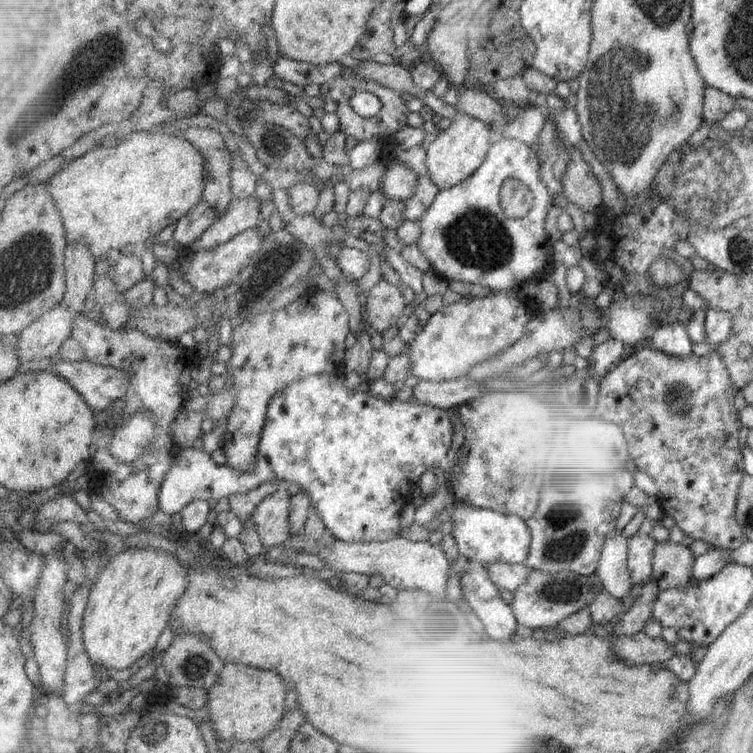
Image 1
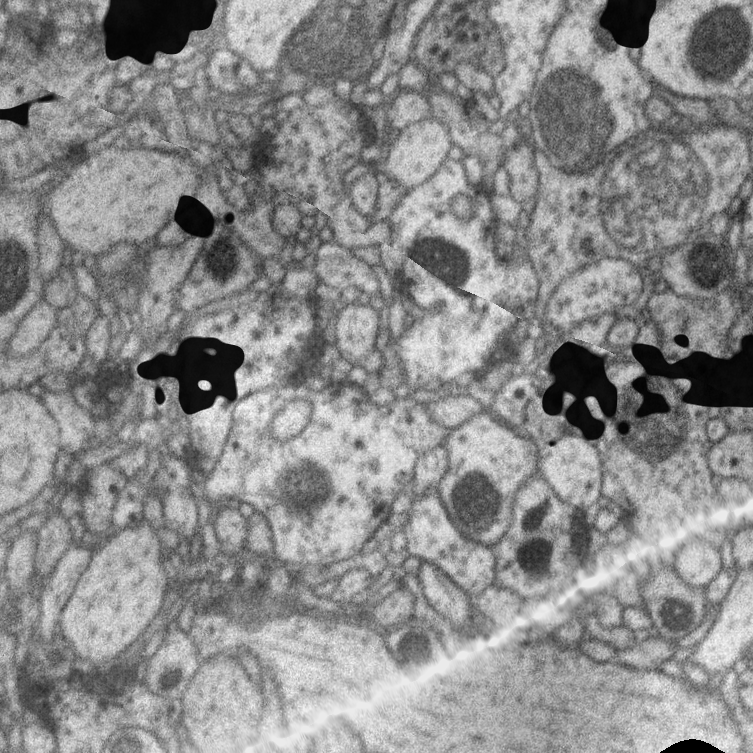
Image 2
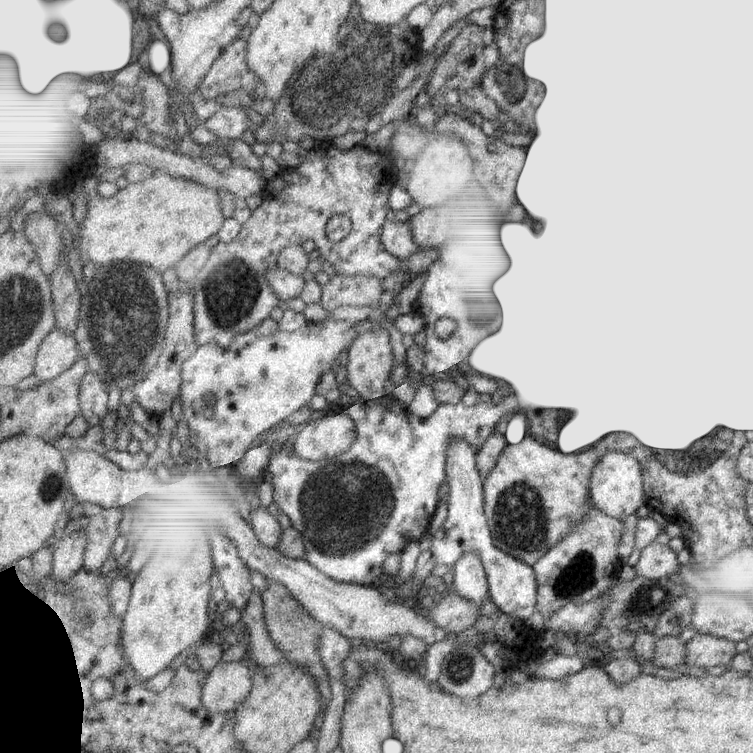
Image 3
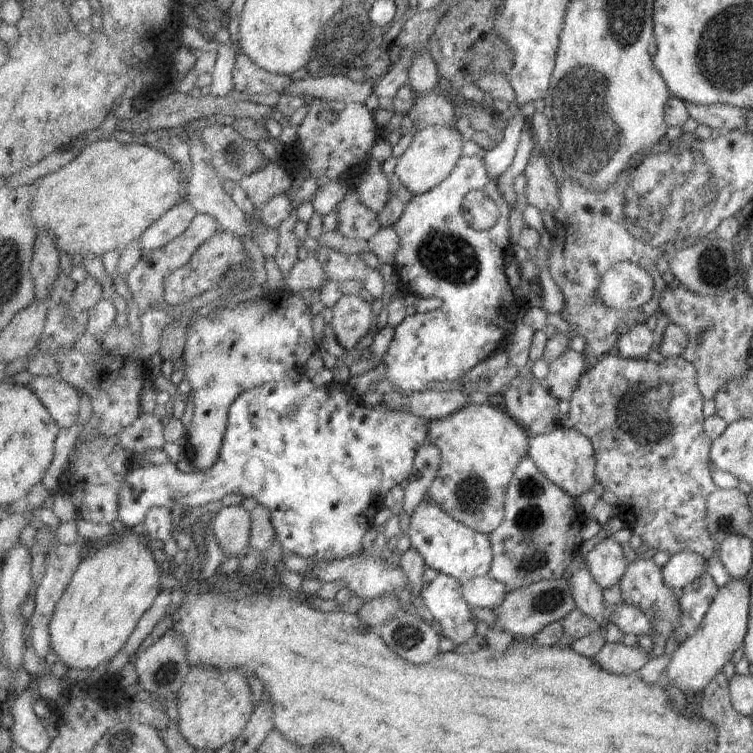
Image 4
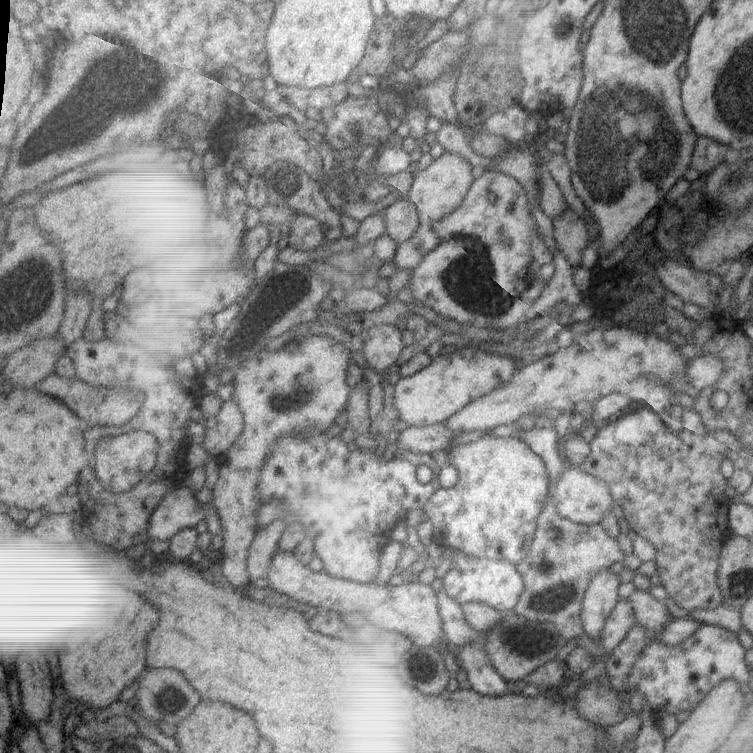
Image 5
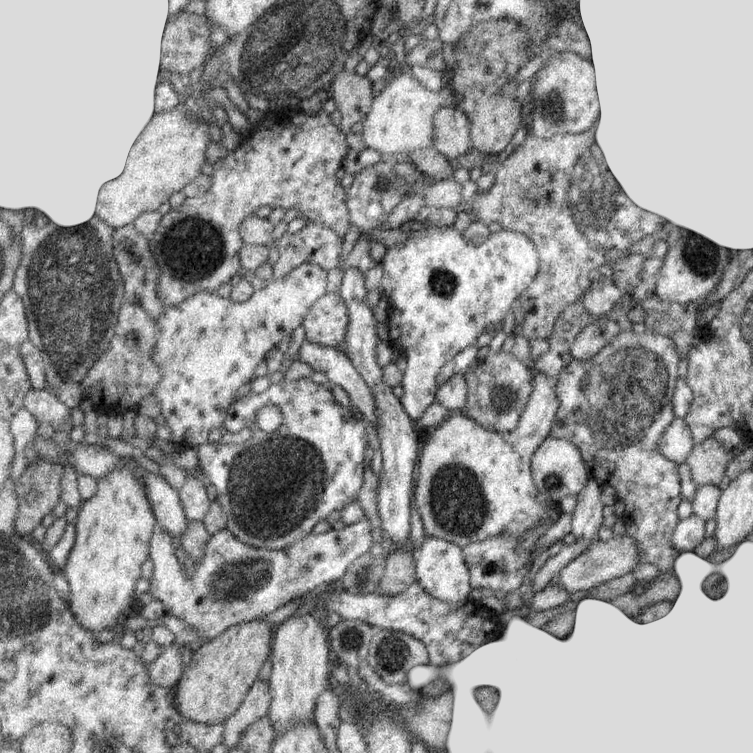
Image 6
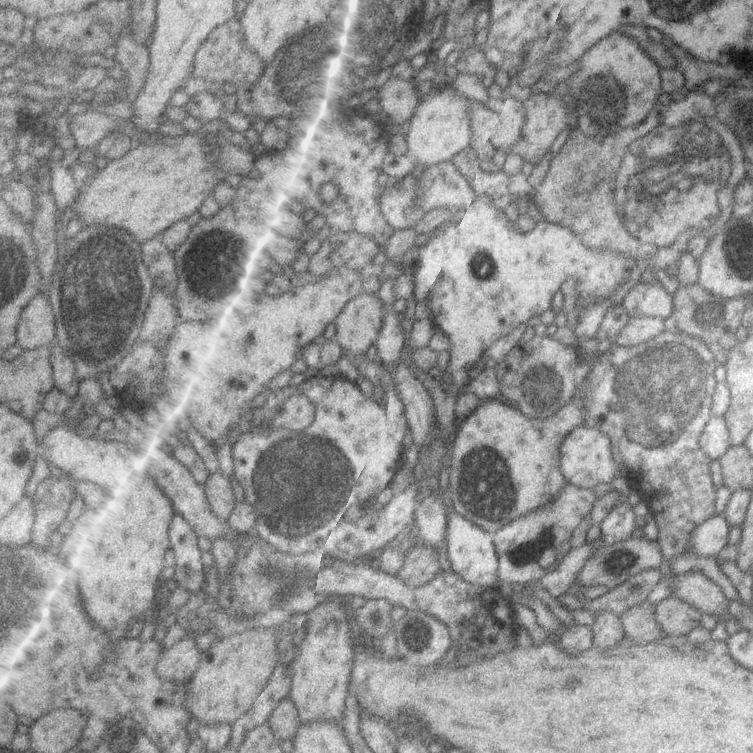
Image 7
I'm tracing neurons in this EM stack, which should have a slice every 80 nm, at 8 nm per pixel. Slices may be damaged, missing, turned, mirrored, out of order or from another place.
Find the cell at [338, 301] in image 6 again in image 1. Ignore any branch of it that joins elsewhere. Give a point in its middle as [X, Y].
[386, 304]

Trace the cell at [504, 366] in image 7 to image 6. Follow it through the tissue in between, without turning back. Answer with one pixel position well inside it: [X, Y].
[499, 388]

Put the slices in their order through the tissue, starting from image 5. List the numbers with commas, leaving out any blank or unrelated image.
5, 1, 4, 2, 3, 7, 6

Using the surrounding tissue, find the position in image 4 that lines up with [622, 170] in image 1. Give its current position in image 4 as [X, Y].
[588, 181]

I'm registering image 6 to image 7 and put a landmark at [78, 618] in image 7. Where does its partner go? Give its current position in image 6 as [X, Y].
[60, 631]

